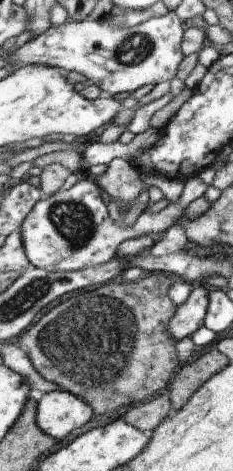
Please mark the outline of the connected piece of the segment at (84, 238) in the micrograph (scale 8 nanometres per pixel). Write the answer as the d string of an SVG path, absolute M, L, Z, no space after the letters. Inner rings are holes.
M196 176L180 185L179 197L160 213L155 215L140 215L132 227L124 227L120 222L114 223L115 217L111 205L106 201L105 192L93 177L87 180L76 182L71 188L61 189L54 195L42 198L26 216L21 227L21 234L24 240L24 249L32 266L45 269L49 272L73 272L79 269L101 267L102 264L110 263L119 253L121 243L145 235L156 235L162 233L177 223L177 219L188 203L203 195L209 185L204 184Z

